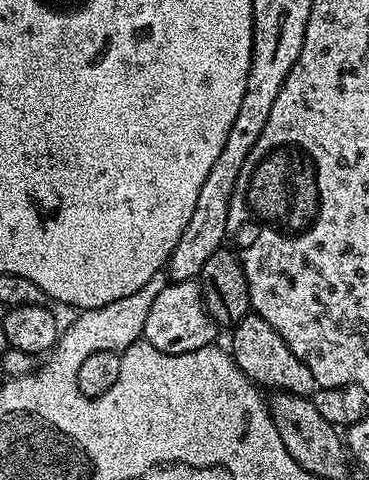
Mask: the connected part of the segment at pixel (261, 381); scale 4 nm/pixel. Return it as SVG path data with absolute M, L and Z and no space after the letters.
M250 311L237 325L231 326L230 333L232 357L253 385L265 390L268 388L268 391L293 393L299 397L312 397L317 392L318 386L314 375L310 375L310 367L306 367L306 363L302 363L302 359L298 359L298 355L294 355L286 343L282 343L282 335L278 335L278 331L274 331L266 319Z

